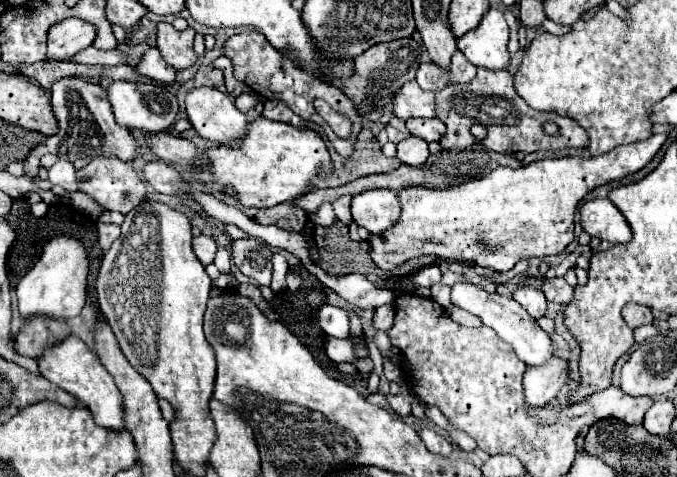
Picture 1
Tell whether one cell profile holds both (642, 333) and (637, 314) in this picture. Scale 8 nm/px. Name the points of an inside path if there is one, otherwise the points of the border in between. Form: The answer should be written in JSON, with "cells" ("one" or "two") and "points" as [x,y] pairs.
{"cells":"two","points":[[634,329],[652,323],[655,324]]}

